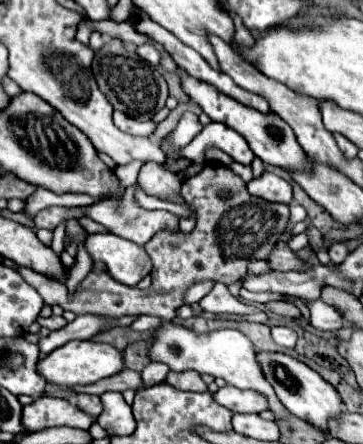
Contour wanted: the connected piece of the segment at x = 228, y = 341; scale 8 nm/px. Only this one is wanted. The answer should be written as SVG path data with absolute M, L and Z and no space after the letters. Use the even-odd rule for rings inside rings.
M165 322L161 324L161 330L155 334L153 346L149 348L149 356L151 360L165 362L175 372L191 368L197 370L199 374L211 374L215 378L223 378L231 386L243 390L257 390L259 394L265 394L265 400L269 402L269 412L273 412L275 422L285 420L285 406L275 396L273 386L265 382L265 374L261 374L261 364L257 362L255 346L239 330L215 330L209 334L195 334L189 328Z

